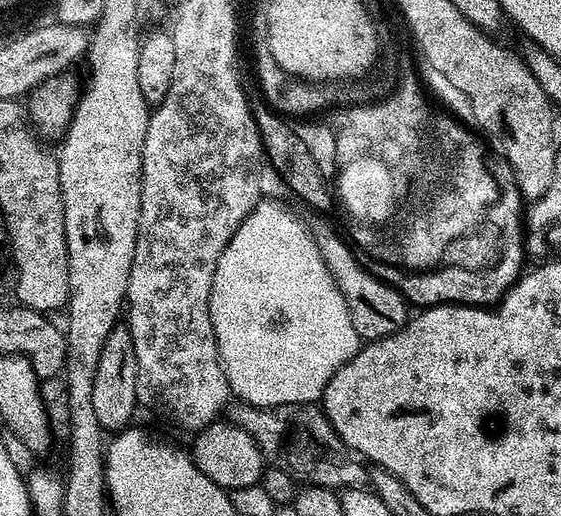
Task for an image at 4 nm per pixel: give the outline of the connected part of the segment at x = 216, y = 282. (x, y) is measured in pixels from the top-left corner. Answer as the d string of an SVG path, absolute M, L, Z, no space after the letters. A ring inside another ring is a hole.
M255 208L240 224L240 228L232 236L232 240L224 248L220 260L216 264L216 272L212 280L210 293L210 315L218 341L218 355L224 368L224 376L230 385L230 393L239 403L248 406L283 406L284 404L314 404L319 401L332 376L354 354L356 335L352 328L352 316L348 316L348 304L340 297L336 284L328 272L322 258L315 259L315 266L306 266L302 258L290 258L290 222L282 218L278 210L262 210Z

